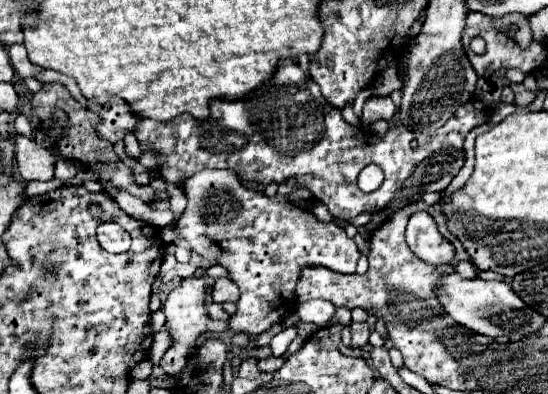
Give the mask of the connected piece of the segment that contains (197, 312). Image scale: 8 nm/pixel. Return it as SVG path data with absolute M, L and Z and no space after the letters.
M190 276L190 278L184 278L178 288L174 288L170 292L170 296L166 298L162 310L166 314L166 328L168 328L168 334L170 334L170 348L166 350L166 354L162 356L162 368L166 370L166 374L170 376L176 376L184 370L186 366L186 360L192 356L194 348L196 348L196 340L200 334L204 332L223 332L228 327L227 321L214 321L210 320L206 316L206 308L204 308L204 294L206 294L206 282L202 278L196 278L196 276Z

